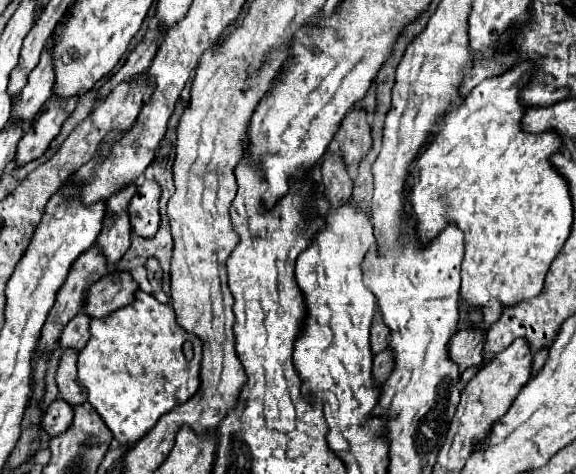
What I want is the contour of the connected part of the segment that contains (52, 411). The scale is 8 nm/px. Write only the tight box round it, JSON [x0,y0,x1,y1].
[41,398,73,436]

